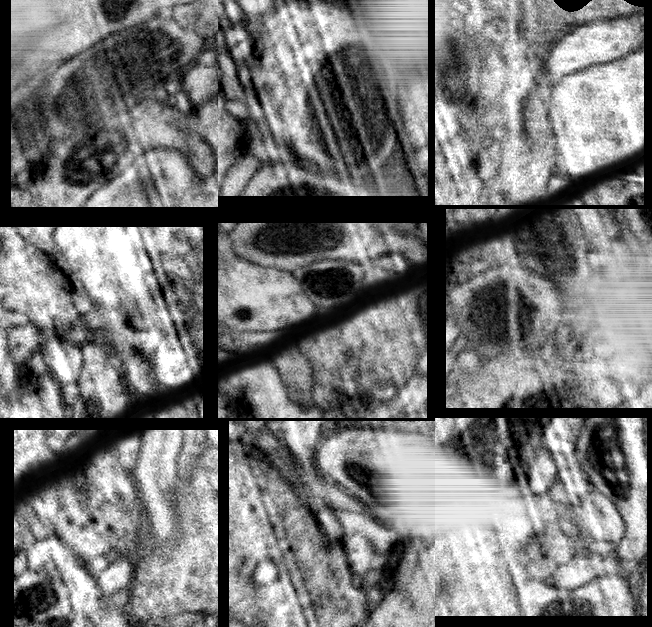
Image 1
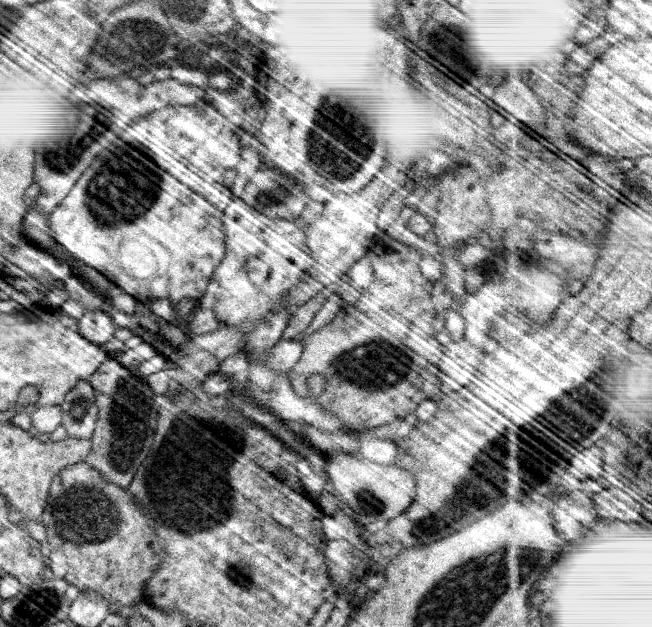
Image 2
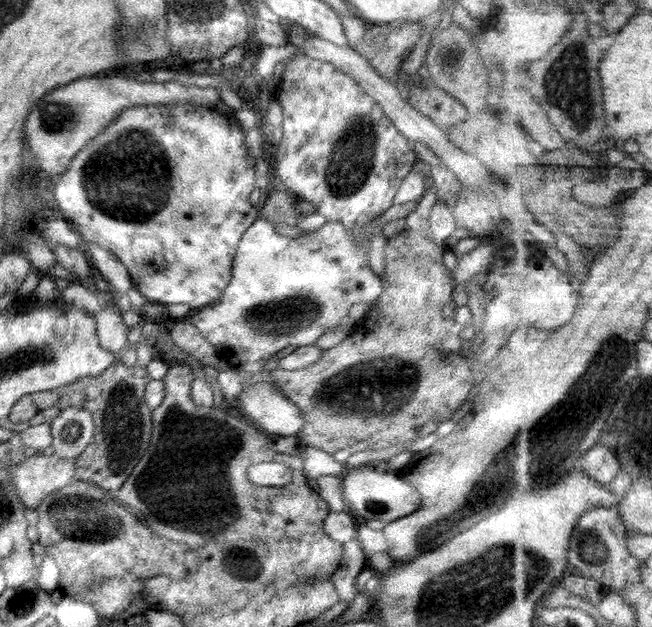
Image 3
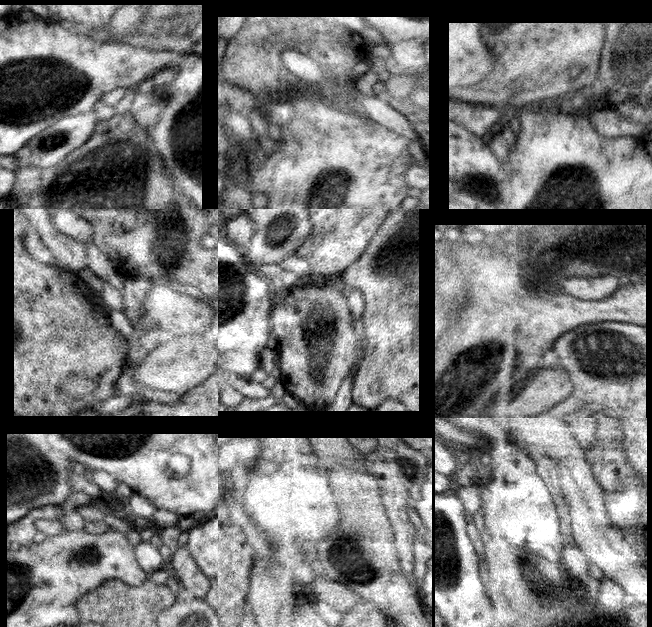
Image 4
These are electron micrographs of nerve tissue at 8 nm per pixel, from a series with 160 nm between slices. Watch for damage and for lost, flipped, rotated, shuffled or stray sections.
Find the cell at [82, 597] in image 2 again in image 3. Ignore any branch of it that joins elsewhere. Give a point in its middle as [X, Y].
[77, 620]

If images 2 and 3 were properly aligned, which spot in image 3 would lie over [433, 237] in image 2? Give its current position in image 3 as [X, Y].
[445, 236]

